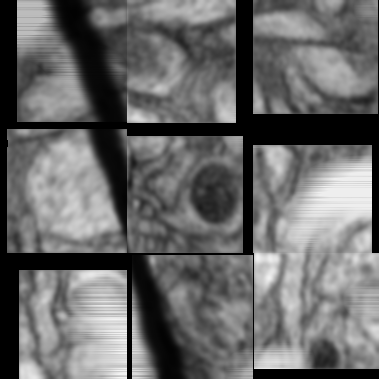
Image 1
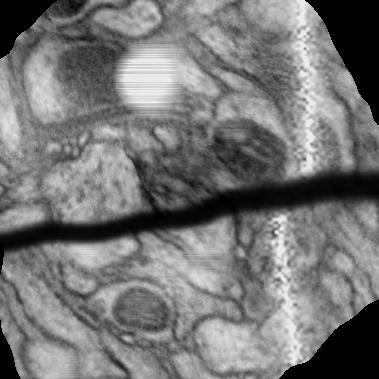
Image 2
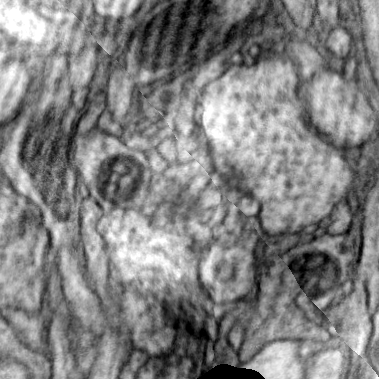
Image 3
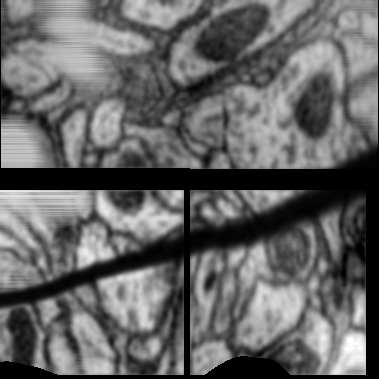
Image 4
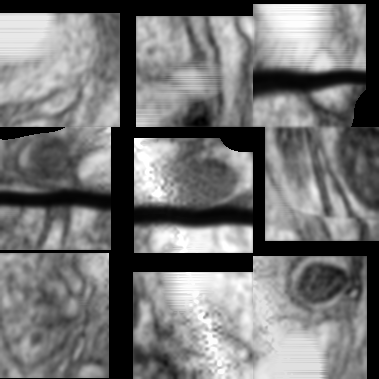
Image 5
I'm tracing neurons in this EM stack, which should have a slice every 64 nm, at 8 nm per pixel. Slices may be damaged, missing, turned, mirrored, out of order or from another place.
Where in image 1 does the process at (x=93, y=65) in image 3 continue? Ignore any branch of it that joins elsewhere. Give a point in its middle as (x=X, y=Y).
(x=293, y=81)

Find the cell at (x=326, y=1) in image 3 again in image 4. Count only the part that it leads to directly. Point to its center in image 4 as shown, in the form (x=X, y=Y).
(x=349, y=18)

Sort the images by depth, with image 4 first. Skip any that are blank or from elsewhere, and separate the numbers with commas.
4, 1, 5, 2, 3

